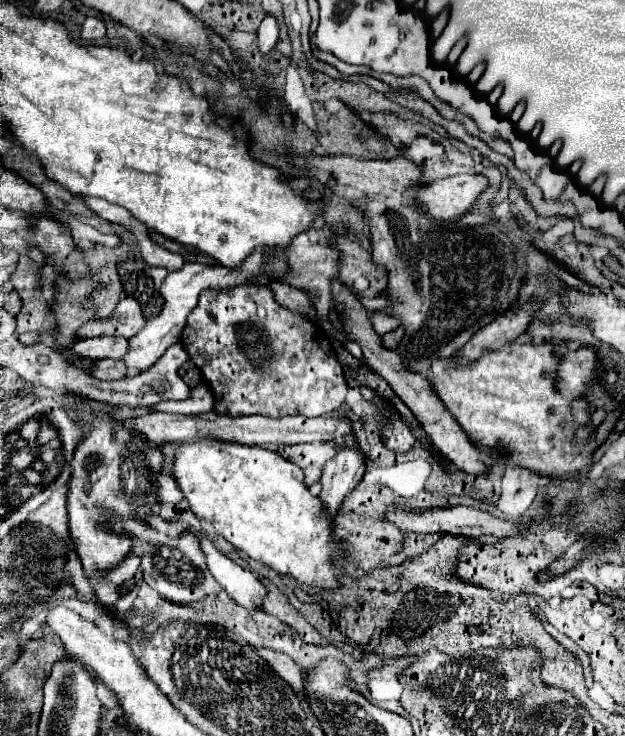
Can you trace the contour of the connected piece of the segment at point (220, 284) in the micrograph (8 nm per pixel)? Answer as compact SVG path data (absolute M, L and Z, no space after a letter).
M256 249L256 253L252 253L252 257L248 257L248 261L244 261L244 273L240 273L238 269L224 269L224 265L216 263L216 265L204 265L204 263L186 263L182 269L168 273L166 281L160 287L160 295L164 297L164 309L156 319L148 319L144 329L134 335L132 339L128 339L128 353L124 355L124 365L126 365L126 377L136 377L140 373L144 373L148 367L152 367L162 353L174 345L180 339L180 333L186 325L186 317L188 313L198 305L198 295L204 289L234 289L238 285L250 283L256 277L264 275L264 253L260 253L260 249Z

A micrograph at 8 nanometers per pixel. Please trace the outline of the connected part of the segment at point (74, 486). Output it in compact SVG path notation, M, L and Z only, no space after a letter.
M70 407L68 415L74 419L92 421L94 425L88 437L76 447L72 461L72 477L68 481L68 499L66 499L70 531L72 539L78 543L78 555L84 573L90 579L90 587L96 593L96 599L112 607L112 603L116 603L120 595L116 585L106 583L104 575L124 561L124 557L132 549L132 541L128 535L100 531L96 529L96 523L106 521L110 515L136 519L150 517L154 505L158 503L156 475L160 473L162 467L162 453L158 445L150 445L138 437L134 439L124 429L112 437L112 427L116 425L116 421L100 421L76 407Z

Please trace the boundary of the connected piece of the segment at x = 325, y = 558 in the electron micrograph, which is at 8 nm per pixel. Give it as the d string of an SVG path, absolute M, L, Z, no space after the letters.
M198 439L194 443L188 443L188 445L182 445L176 455L174 455L174 479L178 483L178 487L182 489L184 497L188 499L190 503L190 509L200 517L200 519L206 519L212 523L212 527L216 529L218 535L222 535L228 543L232 543L234 547L238 547L240 551L244 551L248 557L272 567L276 573L280 575L292 575L300 585L310 585L310 587L324 587L324 589L336 589L336 565L334 565L334 559L332 559L332 553L334 553L334 535L332 535L332 527L322 511L322 503L320 499L312 497L308 487L304 485L304 477L302 477L302 469L298 465L294 465L292 461L284 459L280 453L276 451L270 451L270 449L262 449L258 445L242 445L242 443L232 443L232 441L222 441L222 439Z

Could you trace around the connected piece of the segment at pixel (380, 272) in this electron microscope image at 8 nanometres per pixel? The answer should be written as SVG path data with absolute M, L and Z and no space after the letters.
M332 235L330 241L334 249L340 249L340 279L352 289L352 283L364 277L368 289L358 297L378 297L386 289L386 275L382 267L374 265L370 251L344 235Z

